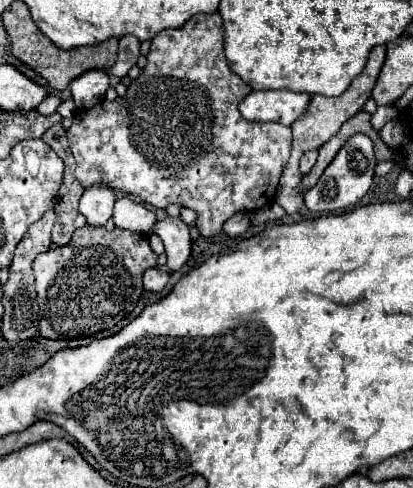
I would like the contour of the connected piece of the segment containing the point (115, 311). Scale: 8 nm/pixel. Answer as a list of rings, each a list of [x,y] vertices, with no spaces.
[[[89,224],[75,230],[69,244],[61,248],[51,248],[39,254],[33,262],[37,304],[41,308],[41,318],[39,318],[41,336],[51,340],[71,340],[71,338],[85,338],[85,336],[99,338],[105,330],[113,328],[135,308],[137,300],[143,294],[141,276],[147,268],[155,268],[155,266],[157,266],[157,254],[151,250],[145,234],[135,234],[121,228],[107,230],[105,226],[89,226]]]

